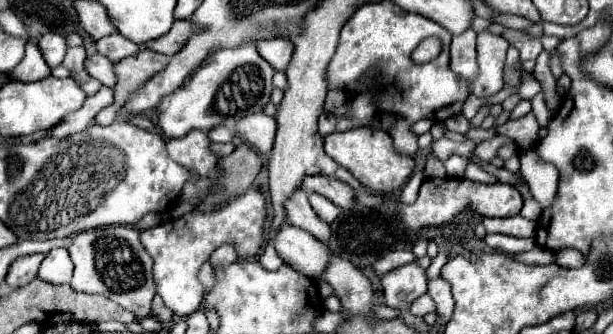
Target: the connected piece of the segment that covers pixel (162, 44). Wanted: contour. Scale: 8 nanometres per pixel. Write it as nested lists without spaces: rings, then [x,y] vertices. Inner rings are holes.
[[[178,19],[178,21],[174,21],[174,25],[166,33],[166,37],[156,39],[154,43],[148,43],[146,47],[152,49],[152,51],[158,51],[158,53],[164,53],[164,55],[172,57],[172,55],[176,55],[188,43],[190,35],[192,35],[190,19]]]

